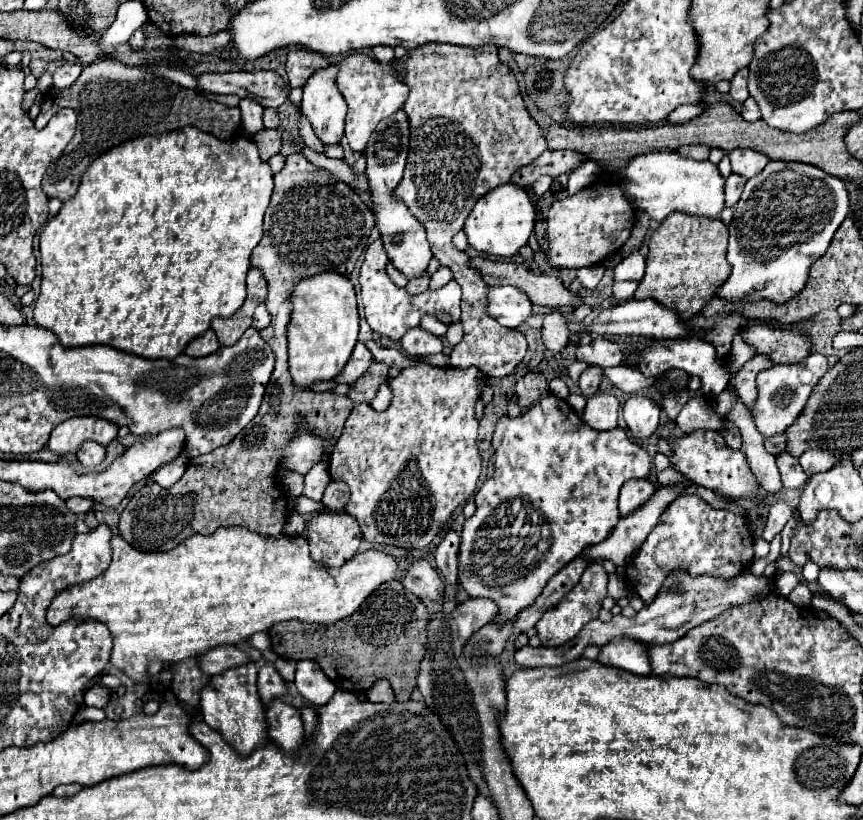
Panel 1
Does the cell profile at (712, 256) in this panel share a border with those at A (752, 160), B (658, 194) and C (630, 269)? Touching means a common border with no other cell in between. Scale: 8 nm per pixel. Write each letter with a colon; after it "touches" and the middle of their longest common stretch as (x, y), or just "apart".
A: apart
B: touches (686, 214)
C: touches (645, 267)

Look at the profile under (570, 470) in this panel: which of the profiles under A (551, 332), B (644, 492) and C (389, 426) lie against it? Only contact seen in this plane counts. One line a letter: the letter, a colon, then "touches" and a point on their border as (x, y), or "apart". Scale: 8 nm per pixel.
A: apart
B: touches (620, 490)
C: touches (476, 489)

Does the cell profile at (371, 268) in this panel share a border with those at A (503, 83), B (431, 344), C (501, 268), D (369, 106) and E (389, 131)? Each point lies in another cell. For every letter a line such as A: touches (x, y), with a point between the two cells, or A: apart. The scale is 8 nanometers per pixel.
A: touches (460, 297)
B: touches (407, 331)
C: apart
D: apart
E: touches (384, 248)

